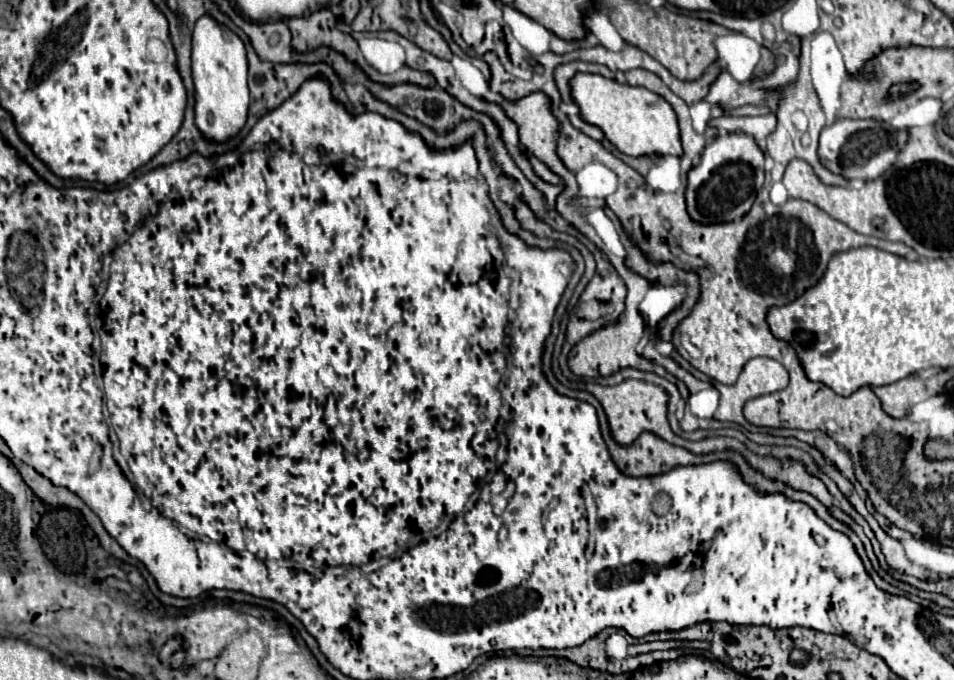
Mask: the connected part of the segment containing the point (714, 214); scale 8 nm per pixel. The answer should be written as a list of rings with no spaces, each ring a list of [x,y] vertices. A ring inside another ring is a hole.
[[[726,134],[708,144],[700,164],[688,170],[686,210],[698,224],[722,224],[746,216],[754,204],[756,192],[764,184],[764,152],[750,134]]]

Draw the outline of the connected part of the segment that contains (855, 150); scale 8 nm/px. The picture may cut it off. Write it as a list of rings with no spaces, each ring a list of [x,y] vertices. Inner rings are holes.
[[[836,120],[820,132],[818,160],[830,172],[840,174],[846,180],[874,180],[892,166],[892,160],[896,160],[896,152],[904,146],[906,138],[906,130],[888,128],[878,120]]]

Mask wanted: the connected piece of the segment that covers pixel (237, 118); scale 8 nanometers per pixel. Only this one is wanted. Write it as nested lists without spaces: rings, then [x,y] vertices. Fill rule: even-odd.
[[[202,16],[192,32],[192,80],[196,90],[194,122],[200,134],[208,142],[226,142],[236,136],[246,124],[250,105],[246,48],[234,32],[210,16]]]

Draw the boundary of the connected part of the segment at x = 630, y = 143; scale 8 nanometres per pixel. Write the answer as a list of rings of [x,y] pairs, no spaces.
[[[576,72],[570,80],[570,92],[574,102],[580,108],[580,116],[584,122],[598,126],[606,140],[628,156],[644,156],[644,154],[672,154],[682,156],[678,120],[672,106],[658,94],[630,84],[618,84],[616,80],[608,80],[600,74],[582,74]]]

